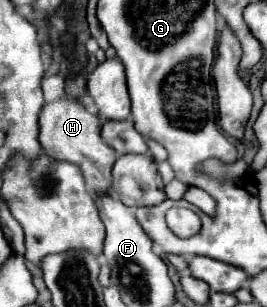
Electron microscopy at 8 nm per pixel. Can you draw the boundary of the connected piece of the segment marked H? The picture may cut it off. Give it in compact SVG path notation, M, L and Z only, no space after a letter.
M54 100L44 104L40 112L40 144L44 152L56 162L70 162L82 170L86 186L94 194L108 192L112 184L112 166L116 162L116 152L110 146L104 146L100 138L100 124L98 116L90 114L78 100Z

